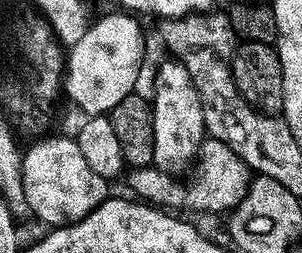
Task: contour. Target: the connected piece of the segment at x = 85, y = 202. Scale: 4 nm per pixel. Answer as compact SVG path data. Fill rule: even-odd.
M40 138L22 152L23 198L47 225L70 225L90 215L108 198L108 180L101 178L89 167L78 142L71 139Z

